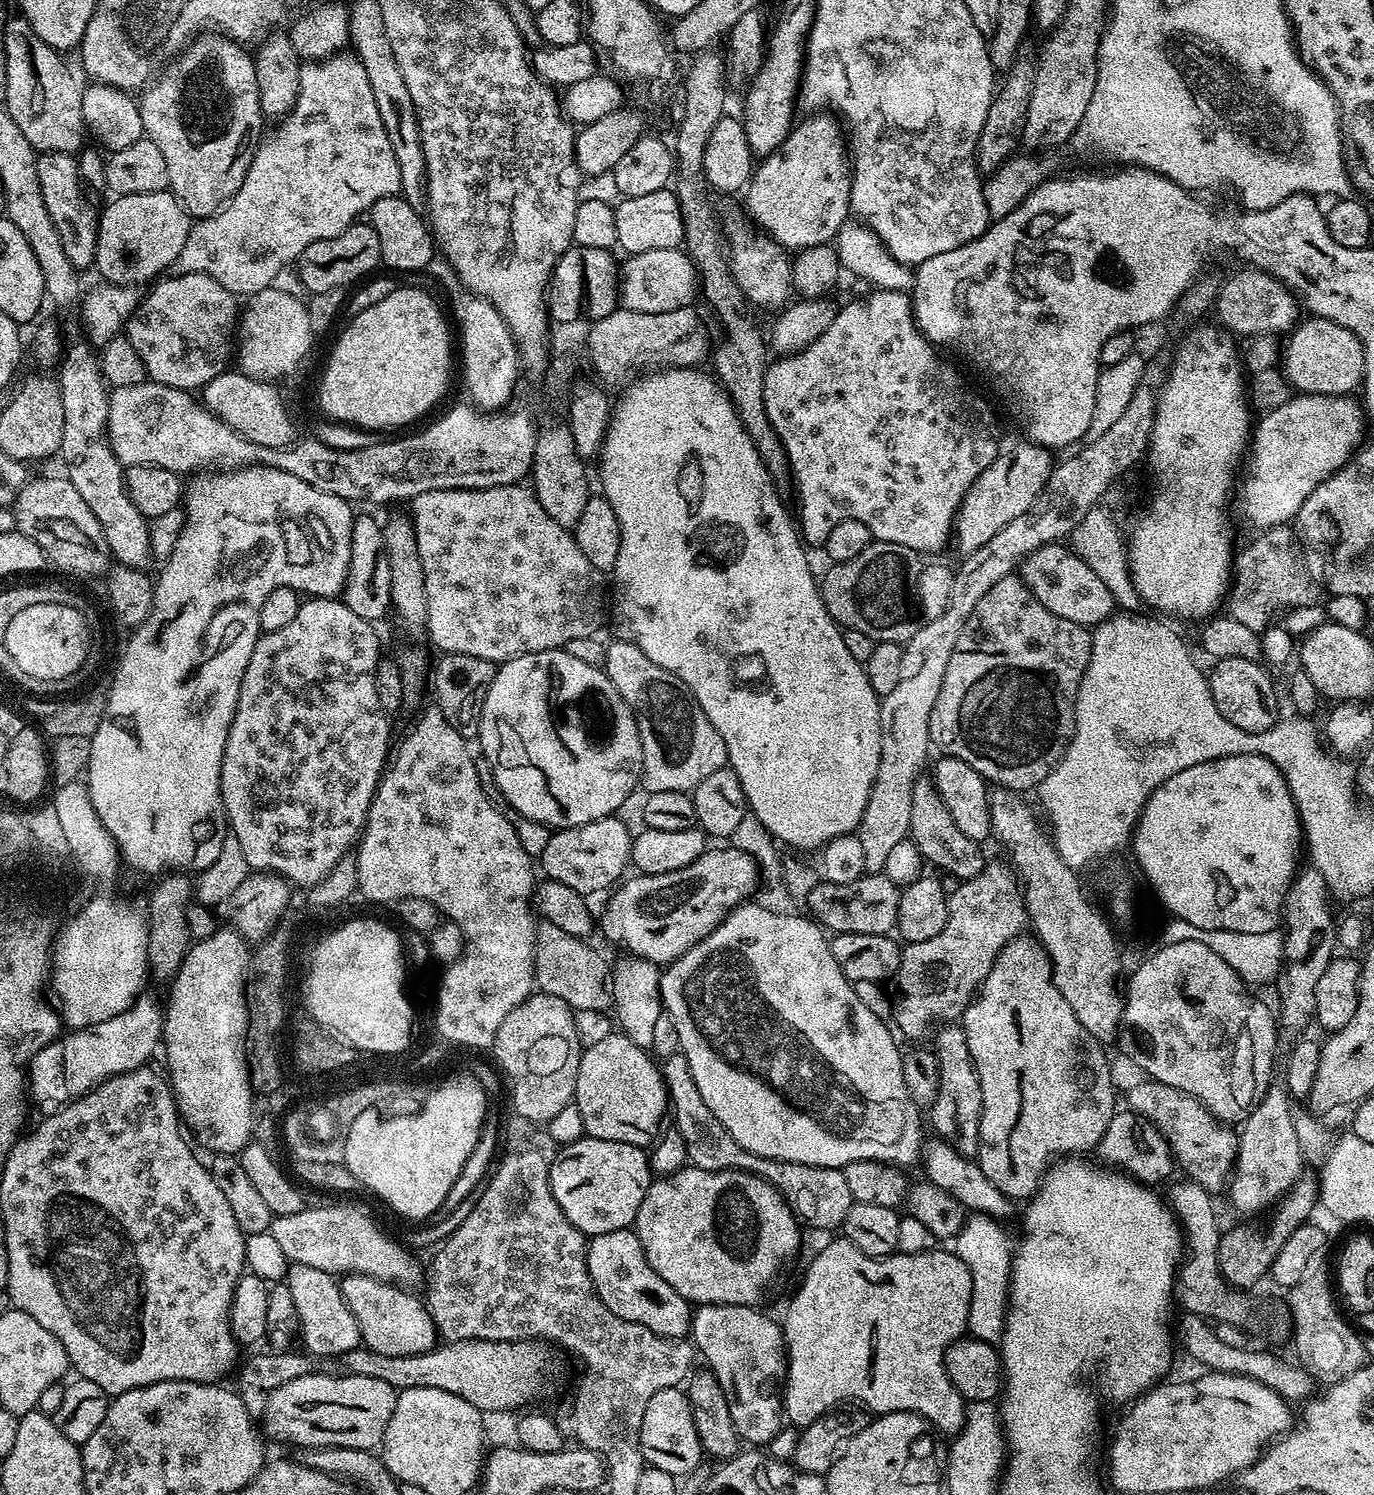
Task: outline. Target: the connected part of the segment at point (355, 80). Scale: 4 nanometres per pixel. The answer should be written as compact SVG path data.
M337 54L327 56L325 60L308 62L301 67L298 98L292 111L279 121L280 124L272 133L265 135L254 149L250 162L250 170L246 170L246 178L242 178L242 186L232 195L232 199L219 212L197 219L188 229L186 246L182 246L182 254L178 254L174 265L177 273L201 272L220 282L226 290L237 298L249 298L264 288L271 288L277 283L276 275L287 264L295 265L300 256L310 246L319 240L334 238L342 234L351 224L357 223L374 206L380 198L394 196L400 192L400 175L398 174L398 158L394 158L394 146L390 146L390 138L386 134L386 126L382 126L382 117L378 115L378 105L374 103L374 93L370 91L370 81L366 79L366 70L355 54Z

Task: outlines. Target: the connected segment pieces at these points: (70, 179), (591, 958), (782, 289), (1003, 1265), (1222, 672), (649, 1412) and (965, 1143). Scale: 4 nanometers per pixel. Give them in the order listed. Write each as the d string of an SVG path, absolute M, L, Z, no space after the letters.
M42 152L37 155L36 165L38 186L42 186L42 202L46 202L46 214L50 214L54 230L58 230L58 238L62 240L66 258L70 258L77 270L91 269L96 262L98 216L95 211L92 213L92 208L84 197L79 159L70 152Z
M537 923L534 954L536 988L554 998L562 998L562 1002L569 1004L576 1012L603 1012L612 1003L610 964L607 964L588 943L587 939L566 934L566 930L558 930L558 926L553 924Z
M732 208L728 212L728 217L722 220L722 231L726 237L728 250L728 268L732 271L732 277L738 282L749 305L783 309L789 303L794 290L791 259L787 251L771 236L750 226L749 217L741 209L740 212Z
M981 1212L965 1215L964 1229L958 1233L954 1241L954 1251L962 1262L966 1262L966 1270L970 1270L970 1282L972 1293L970 1294L970 1314L968 1315L967 1335L975 1340L981 1340L987 1344L999 1345L1000 1335L1004 1333L1004 1315L1008 1313L1008 1284L1012 1280L1013 1245L1008 1245L1008 1236L1004 1233L1005 1225L993 1216L987 1216Z
M1222 658L1213 665L1212 672L1210 668L1207 673L1208 685L1214 706L1222 710L1222 716L1247 732L1265 732L1274 727L1278 719L1276 688L1268 677L1269 669L1263 663L1246 658Z
M679 1387L658 1390L658 1394L650 1398L642 1418L640 1449L647 1467L666 1470L666 1474L677 1478L687 1477L701 1467L702 1449L698 1431L695 1430L691 1403Z
M952 1022L936 1036L936 1061L938 1062L938 1098L930 1109L932 1128L939 1139L945 1140L958 1154L975 1157L980 1151L980 1115L982 1114L982 1090L980 1075L976 1073L970 1058L970 1046L966 1046L966 1034L959 1023Z

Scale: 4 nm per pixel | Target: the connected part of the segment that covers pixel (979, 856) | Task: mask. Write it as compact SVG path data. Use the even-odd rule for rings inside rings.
M920 778L916 781L911 803L910 828L911 839L920 849L921 856L929 865L937 864L941 868L941 870L939 869L941 873L949 872L950 875L957 876L955 878L957 881L963 882L984 871L986 857L984 857L983 850L980 849L983 847L977 841L966 838L966 834L962 834L962 830L958 830L954 818L950 818L950 810L946 810L931 779Z

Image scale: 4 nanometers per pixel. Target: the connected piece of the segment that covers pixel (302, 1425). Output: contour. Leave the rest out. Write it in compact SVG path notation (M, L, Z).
M311 1372L309 1376L294 1378L294 1382L286 1382L286 1386L278 1386L278 1390L267 1393L264 1424L262 1420L263 1431L267 1435L269 1432L276 1440L289 1440L290 1443L297 1444L297 1449L300 1450L326 1447L375 1449L383 1441L390 1414L394 1414L398 1395L396 1389L386 1386L386 1382L378 1382L378 1378L362 1378L347 1374L328 1375L324 1372Z

